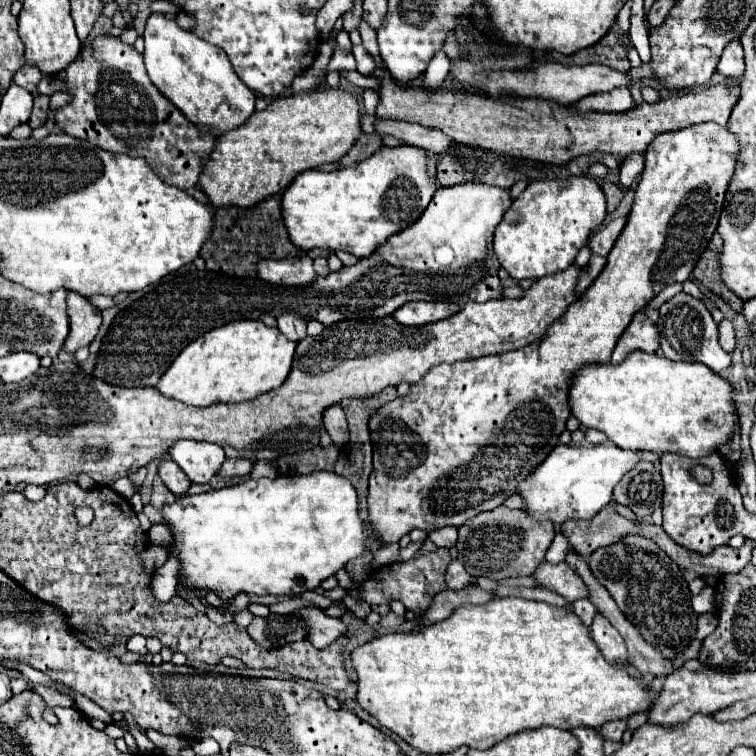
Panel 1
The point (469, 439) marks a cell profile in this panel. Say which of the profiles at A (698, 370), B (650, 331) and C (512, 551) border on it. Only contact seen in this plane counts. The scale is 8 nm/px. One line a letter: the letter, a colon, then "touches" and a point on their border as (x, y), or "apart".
A: touches (574, 376)
B: touches (622, 333)
C: touches (478, 514)

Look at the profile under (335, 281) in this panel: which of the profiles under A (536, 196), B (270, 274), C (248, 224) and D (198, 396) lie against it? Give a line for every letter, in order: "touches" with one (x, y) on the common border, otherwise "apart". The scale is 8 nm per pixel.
A: touches (493, 235)
B: touches (286, 285)
C: touches (231, 274)
D: touches (197, 338)

